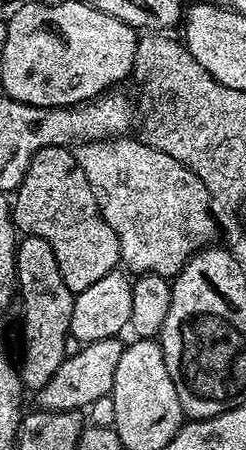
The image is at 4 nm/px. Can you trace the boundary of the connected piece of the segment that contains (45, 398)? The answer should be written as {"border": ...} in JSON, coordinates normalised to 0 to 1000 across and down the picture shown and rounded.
{"border":[[[488,749],[398,753],[337,769],[317,789],[264,793],[236,824],[220,824],[203,851],[154,869],[159,907],[199,918],[301,918],[443,880],[463,851],[463,824],[480,824],[480,798],[496,798],[504,769],[508,760]]]}

